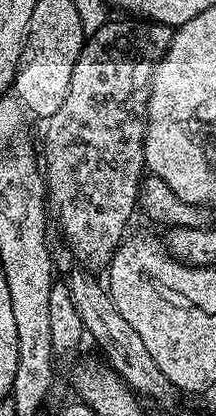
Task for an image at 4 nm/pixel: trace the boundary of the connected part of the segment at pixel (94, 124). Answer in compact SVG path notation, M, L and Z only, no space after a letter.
M142 18L119 19L123 20L108 19L99 30L84 39L77 66L73 66L73 78L69 78L69 94L65 94L61 110L45 120L45 190L49 204L59 215L59 228L79 259L76 261L89 270L103 270L110 265L111 255L128 235L127 223L131 215L136 215L139 188L147 167L147 103L151 97L155 66L163 60L173 35L169 24L156 24L154 20Z

